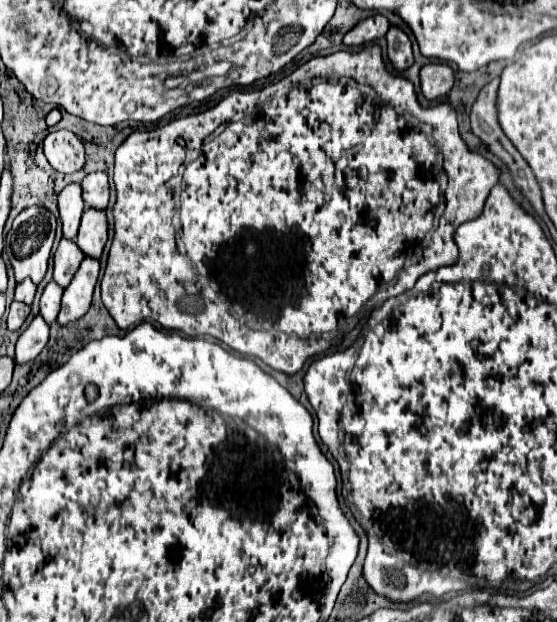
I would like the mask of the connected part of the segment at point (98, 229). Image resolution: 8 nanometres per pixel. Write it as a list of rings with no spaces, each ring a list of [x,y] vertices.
[[[86,209],[82,215],[80,231],[76,237],[76,245],[86,257],[100,259],[104,243],[108,239],[108,225],[106,225],[106,213]]]

